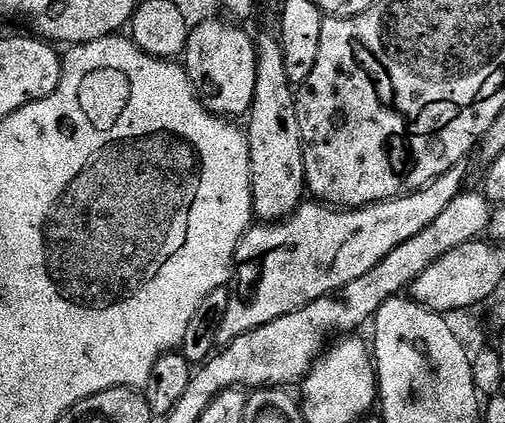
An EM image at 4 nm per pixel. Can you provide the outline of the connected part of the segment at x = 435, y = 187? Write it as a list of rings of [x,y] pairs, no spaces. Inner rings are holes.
[[[463,163],[457,164],[436,181],[430,181],[424,189],[395,201],[382,201],[376,205],[366,205],[364,209],[348,210],[322,203],[304,203],[285,221],[252,224],[235,252],[235,289],[230,290],[229,311],[225,311],[225,319],[221,319],[219,345],[233,343],[233,339],[257,327],[265,327],[265,323],[273,323],[273,319],[281,319],[281,315],[289,315],[317,299],[328,297],[330,293],[336,293],[349,283],[361,279],[361,275],[373,271],[373,267],[377,267],[377,263],[381,263],[389,251],[401,247],[401,243],[425,231],[425,227],[429,227],[429,223],[433,223],[433,219],[437,219],[437,215],[441,215],[441,211],[445,211],[445,207],[449,207],[449,203],[453,203],[453,199],[464,192],[467,167]]]

